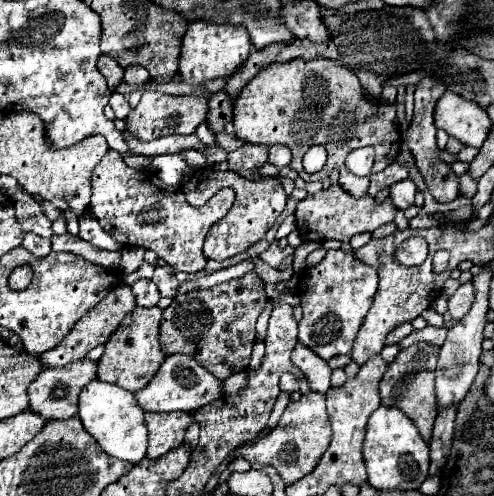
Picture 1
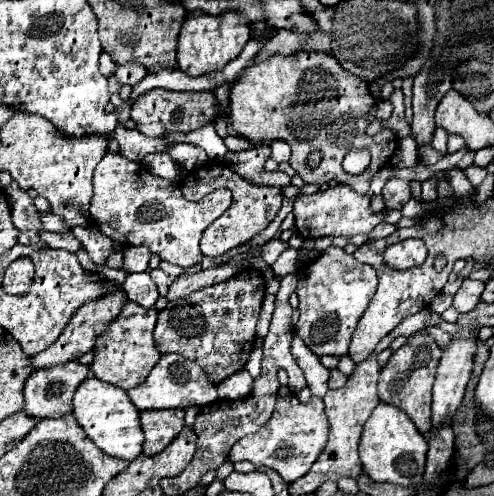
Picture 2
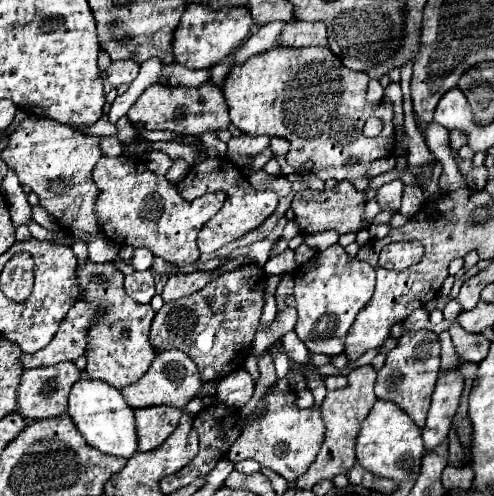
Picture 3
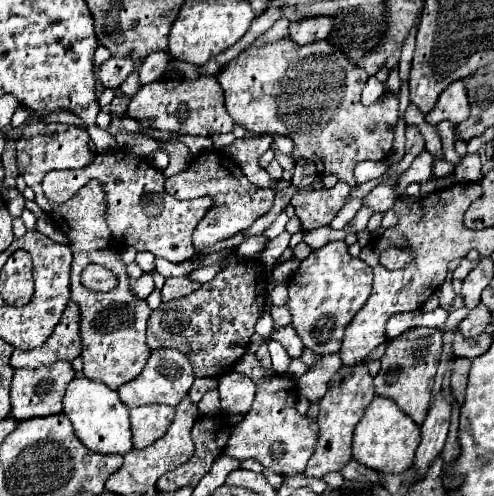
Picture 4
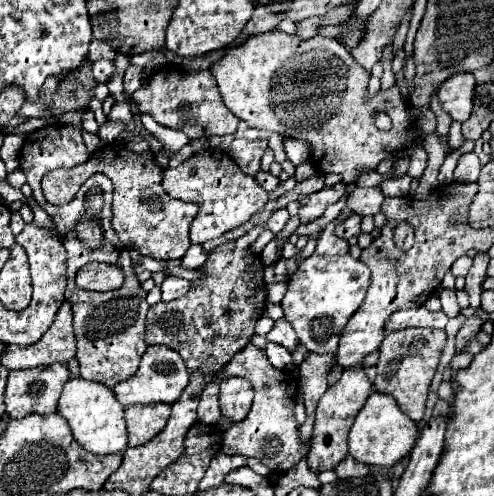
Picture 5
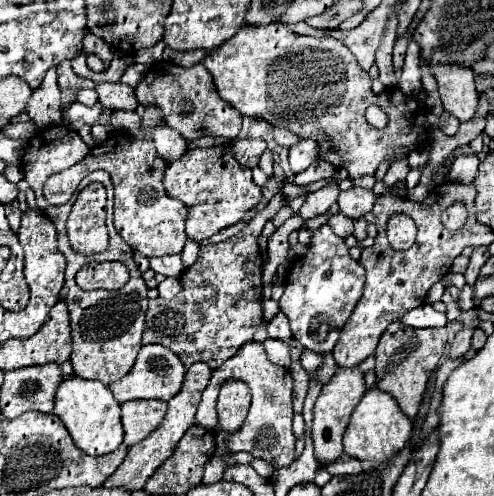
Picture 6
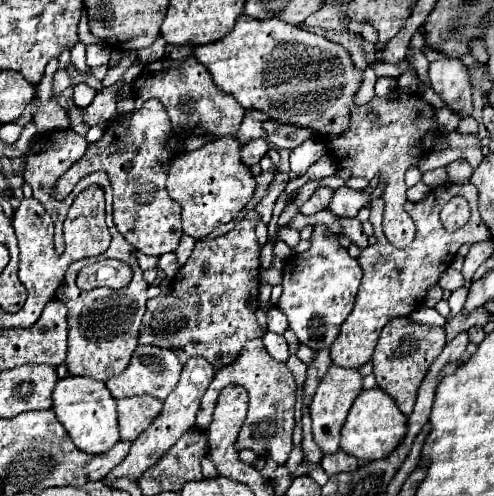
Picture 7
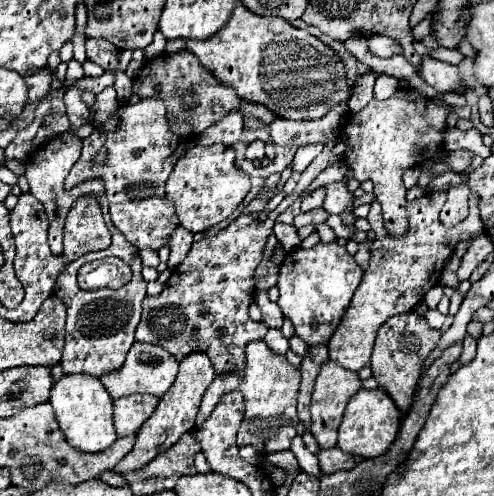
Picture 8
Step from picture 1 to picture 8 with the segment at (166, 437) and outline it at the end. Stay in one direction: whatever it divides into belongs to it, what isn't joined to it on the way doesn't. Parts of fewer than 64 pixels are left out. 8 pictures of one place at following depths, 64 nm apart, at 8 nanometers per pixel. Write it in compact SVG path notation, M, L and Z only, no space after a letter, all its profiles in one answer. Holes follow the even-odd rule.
M130 394L114 400L114 428L118 436L128 436L140 430L142 422L148 420L156 408L158 398L148 394Z

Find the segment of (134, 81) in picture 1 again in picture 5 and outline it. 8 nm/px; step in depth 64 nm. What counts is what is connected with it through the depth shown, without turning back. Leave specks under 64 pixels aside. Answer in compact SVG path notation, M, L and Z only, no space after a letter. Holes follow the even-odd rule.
M96 60L96 62L90 62L90 68L92 68L92 74L94 74L96 82L106 82L110 78L110 74L114 72L112 60Z

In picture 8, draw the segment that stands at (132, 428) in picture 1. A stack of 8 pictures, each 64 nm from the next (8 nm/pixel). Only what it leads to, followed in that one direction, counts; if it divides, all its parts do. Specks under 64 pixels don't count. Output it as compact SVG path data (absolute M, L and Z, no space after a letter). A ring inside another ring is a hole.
M64 374L50 390L50 404L54 408L60 430L68 444L80 452L102 452L118 436L112 424L112 398L96 376L90 374Z

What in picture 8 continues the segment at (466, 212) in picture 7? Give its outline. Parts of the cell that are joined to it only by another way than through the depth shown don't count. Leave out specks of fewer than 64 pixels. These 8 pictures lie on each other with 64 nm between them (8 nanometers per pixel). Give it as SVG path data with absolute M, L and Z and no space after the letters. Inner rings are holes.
M462 184L462 188L450 188L447 196L448 200L441 210L440 220L445 226L452 226L462 222L464 216L468 216L470 190L466 184Z

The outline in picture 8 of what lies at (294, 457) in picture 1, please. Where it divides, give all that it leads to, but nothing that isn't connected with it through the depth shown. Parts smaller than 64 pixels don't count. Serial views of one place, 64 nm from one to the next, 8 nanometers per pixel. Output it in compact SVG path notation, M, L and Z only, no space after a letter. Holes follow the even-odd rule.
M252 340L246 348L246 372L244 376L216 376L216 380L206 390L198 416L196 426L200 426L208 414L216 408L216 404L222 400L228 392L240 392L244 396L244 420L238 430L238 446L250 444L260 454L270 454L278 450L288 450L292 444L292 438L298 434L298 414L296 414L296 400L298 400L298 388L300 388L300 370L292 366L286 356L276 354L266 346L264 340Z

